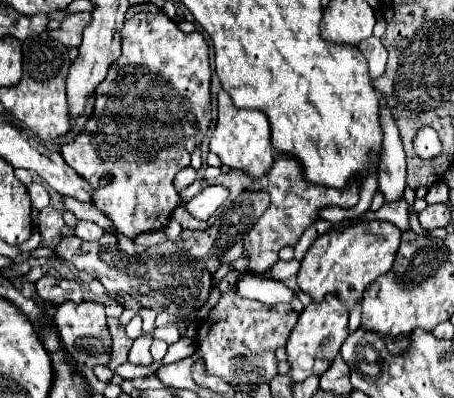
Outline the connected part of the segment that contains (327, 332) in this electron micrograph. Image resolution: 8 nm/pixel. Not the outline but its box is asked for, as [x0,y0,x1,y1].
[287,294,349,382]

